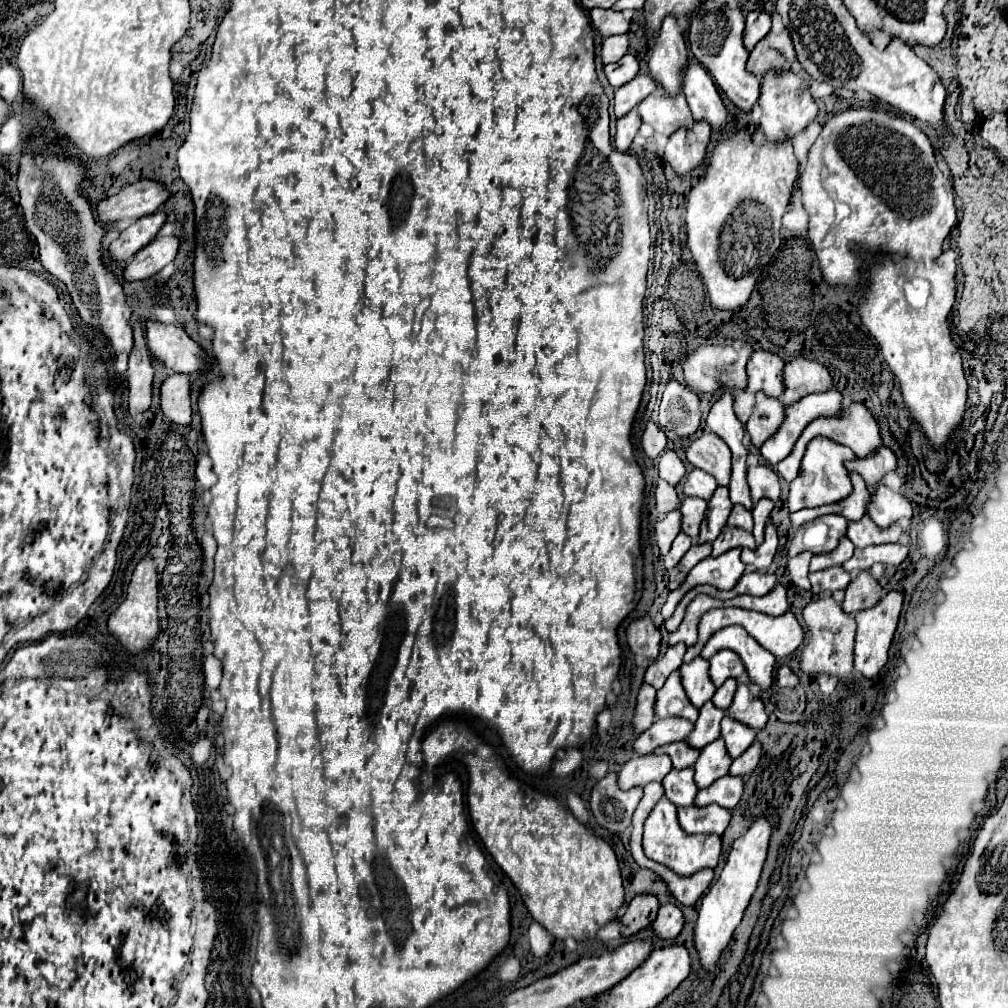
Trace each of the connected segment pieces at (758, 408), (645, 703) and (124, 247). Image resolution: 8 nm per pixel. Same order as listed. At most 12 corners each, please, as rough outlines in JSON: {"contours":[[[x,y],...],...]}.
{"contours":[[[756,393],[746,423],[752,443],[760,447],[786,419],[780,399]],[[642,685],[634,717],[636,733],[648,729],[654,721],[652,685]],[[164,213],[138,219],[108,247],[110,259],[128,261],[150,243]]]}

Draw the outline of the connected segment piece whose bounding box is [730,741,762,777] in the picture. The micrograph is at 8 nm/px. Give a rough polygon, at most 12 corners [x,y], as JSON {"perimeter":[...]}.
{"perimeter":[[754,741],[732,761],[730,775],[744,775],[756,769],[762,745]]}

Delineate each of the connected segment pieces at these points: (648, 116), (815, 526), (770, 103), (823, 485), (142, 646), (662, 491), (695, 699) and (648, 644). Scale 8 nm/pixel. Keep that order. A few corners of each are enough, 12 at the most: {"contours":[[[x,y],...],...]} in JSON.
{"contours":[[[648,95],[638,113],[670,137],[694,117],[682,95]],[[822,515],[796,531],[788,549],[830,553],[846,535],[842,515]],[[768,73],[758,105],[770,143],[792,141],[818,115],[808,85]],[[810,441],[788,507],[820,507],[850,495],[850,447]],[[140,559],[108,631],[128,655],[160,631],[158,569]],[[658,481],[656,507],[660,513],[678,509],[680,497],[668,481]],[[704,657],[682,665],[682,685],[696,707],[716,691]],[[650,617],[634,619],[628,645],[634,655],[656,659],[662,635]]]}

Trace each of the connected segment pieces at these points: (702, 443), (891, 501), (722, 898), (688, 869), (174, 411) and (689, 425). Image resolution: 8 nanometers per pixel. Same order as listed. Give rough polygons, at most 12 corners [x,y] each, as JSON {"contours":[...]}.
{"contours":[[[704,431],[688,449],[686,459],[730,483],[730,447]],[[884,485],[872,493],[868,513],[880,529],[908,527],[912,503]],[[772,823],[732,843],[702,899],[694,941],[714,969],[742,921],[766,861]],[[672,801],[644,823],[646,857],[680,875],[716,867],[720,835],[690,835]],[[184,373],[160,385],[160,411],[180,425],[192,417]],[[672,379],[658,423],[680,437],[700,427],[698,395]]]}

